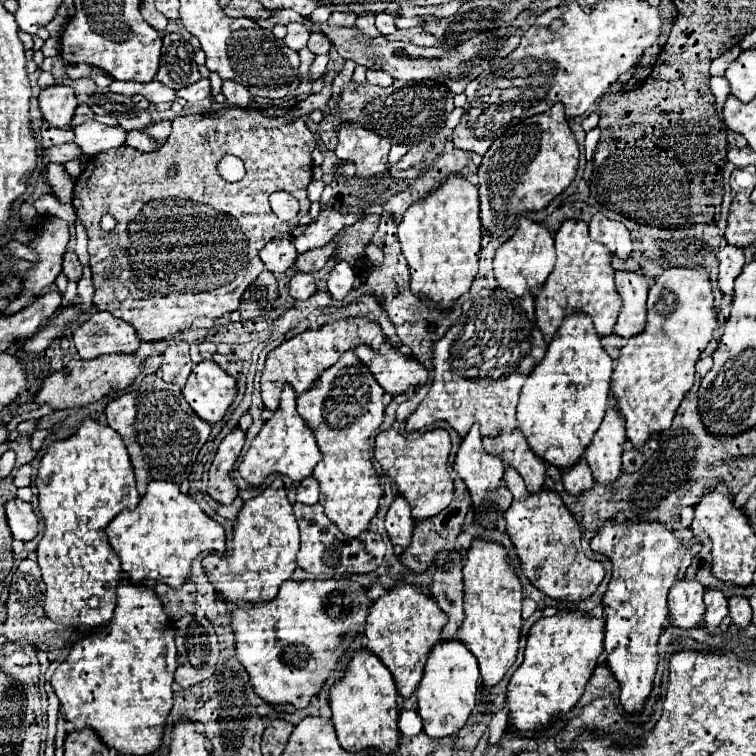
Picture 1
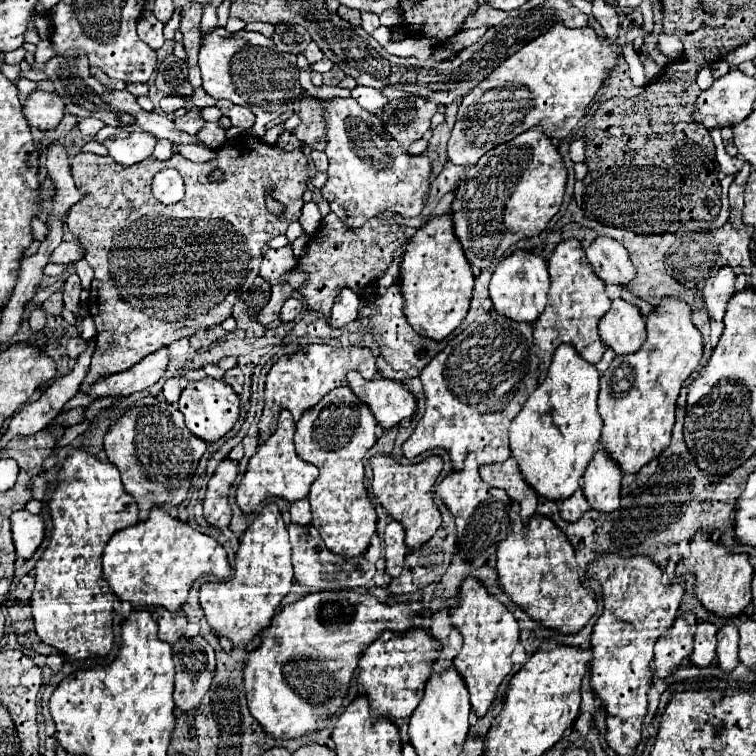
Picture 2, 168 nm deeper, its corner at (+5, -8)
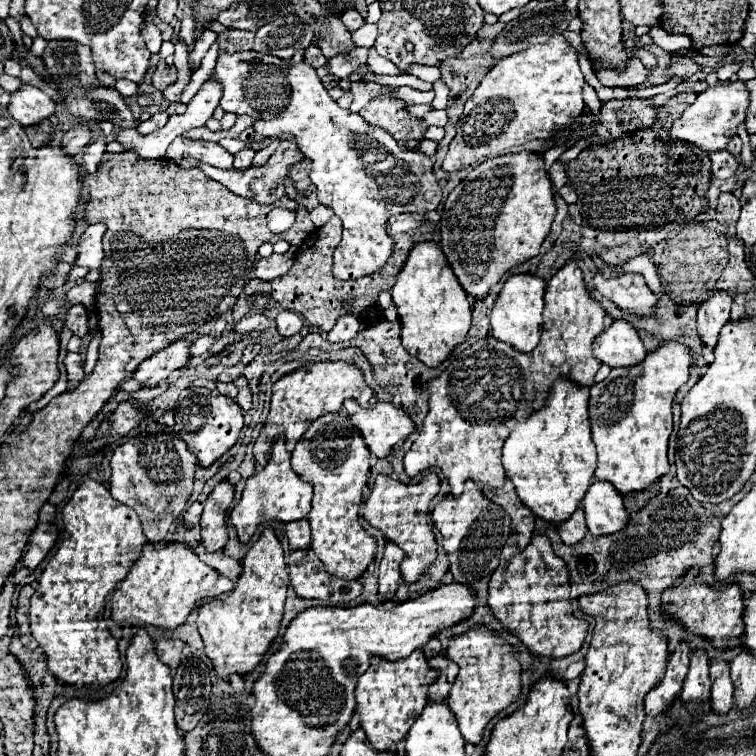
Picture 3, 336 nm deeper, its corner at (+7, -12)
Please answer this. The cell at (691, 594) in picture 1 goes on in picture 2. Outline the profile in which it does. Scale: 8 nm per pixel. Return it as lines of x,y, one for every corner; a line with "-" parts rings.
684,612
674,620
672,628
668,628
666,636
660,638
654,648
654,662
652,662
654,678
666,680
668,676
672,676
674,670
686,664
684,660
688,660
692,654
692,640
696,626
698,626
696,616
690,612

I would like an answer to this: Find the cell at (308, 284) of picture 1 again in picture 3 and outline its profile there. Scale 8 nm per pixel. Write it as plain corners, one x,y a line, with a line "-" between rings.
282,310
276,316
276,326
278,326
280,336
292,336
292,334
296,334
296,332
302,330
302,320
300,320
300,316
296,312

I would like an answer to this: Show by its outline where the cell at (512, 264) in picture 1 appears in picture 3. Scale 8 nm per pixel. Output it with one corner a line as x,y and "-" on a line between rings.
512,274
504,282
504,286
492,306
492,314
490,314
492,336
520,348
520,352
532,352
536,348
536,344
540,342
544,292
546,292
546,282
540,276

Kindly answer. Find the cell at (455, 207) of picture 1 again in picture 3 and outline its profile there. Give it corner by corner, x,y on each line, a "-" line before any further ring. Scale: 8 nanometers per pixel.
418,242
410,250
392,288
392,300
402,324
402,344
428,366
438,366
470,330
470,298
452,274
438,242

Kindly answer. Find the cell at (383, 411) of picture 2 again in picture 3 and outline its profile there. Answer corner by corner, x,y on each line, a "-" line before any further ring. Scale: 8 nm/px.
348,398
344,400
344,412
364,434
366,446
378,458
388,456
394,444
404,442
414,430
410,416
392,402
376,402
370,408
360,408
354,398

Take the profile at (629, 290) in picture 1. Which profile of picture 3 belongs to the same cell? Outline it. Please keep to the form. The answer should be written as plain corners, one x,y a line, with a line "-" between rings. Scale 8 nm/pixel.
614,320
594,338
594,356
608,366
634,366
646,356
638,332
626,320

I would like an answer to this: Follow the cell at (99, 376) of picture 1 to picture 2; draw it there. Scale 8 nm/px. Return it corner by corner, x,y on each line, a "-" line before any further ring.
162,348
162,350
146,356
144,360
140,360
126,372
118,372
118,374
98,380
90,388
90,394
94,394
94,396
130,396
134,392
146,390
164,376
168,362
170,362
168,348

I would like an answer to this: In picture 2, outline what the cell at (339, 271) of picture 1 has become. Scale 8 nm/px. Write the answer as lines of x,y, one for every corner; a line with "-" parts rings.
344,288
336,302
334,302
334,308
332,308
332,316
330,316
330,326
332,328
344,328
346,324
354,322
356,316
358,316
358,306
360,306
360,300
358,296
350,290
350,288

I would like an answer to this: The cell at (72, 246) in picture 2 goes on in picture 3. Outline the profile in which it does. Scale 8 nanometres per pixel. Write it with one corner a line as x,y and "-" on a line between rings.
90,224
80,240
76,242
76,266
86,266
86,268
98,268
104,252
102,252
102,236
104,236
104,224

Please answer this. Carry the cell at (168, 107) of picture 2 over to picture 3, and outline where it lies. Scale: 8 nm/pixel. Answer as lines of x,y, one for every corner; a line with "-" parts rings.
158,110
158,112
152,114
146,122
140,122
136,130
142,132
142,134
150,134
150,132
162,128
166,122
168,122
168,112
166,112
166,110

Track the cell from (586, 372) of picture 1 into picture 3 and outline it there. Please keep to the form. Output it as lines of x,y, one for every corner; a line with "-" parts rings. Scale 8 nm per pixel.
570,378
554,380
544,408
518,424
504,442
502,464
520,500
536,516
552,524
560,524
572,516
592,484
596,446
590,432
588,398
588,386
580,386

